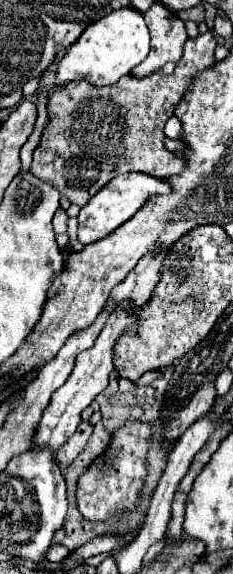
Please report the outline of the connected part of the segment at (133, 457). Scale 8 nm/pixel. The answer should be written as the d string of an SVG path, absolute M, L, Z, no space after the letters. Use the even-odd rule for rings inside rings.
M128 421L116 431L110 447L92 463L92 467L78 481L78 509L90 521L104 521L126 507L134 507L140 497L142 479L146 475L146 451L150 447L150 425Z

